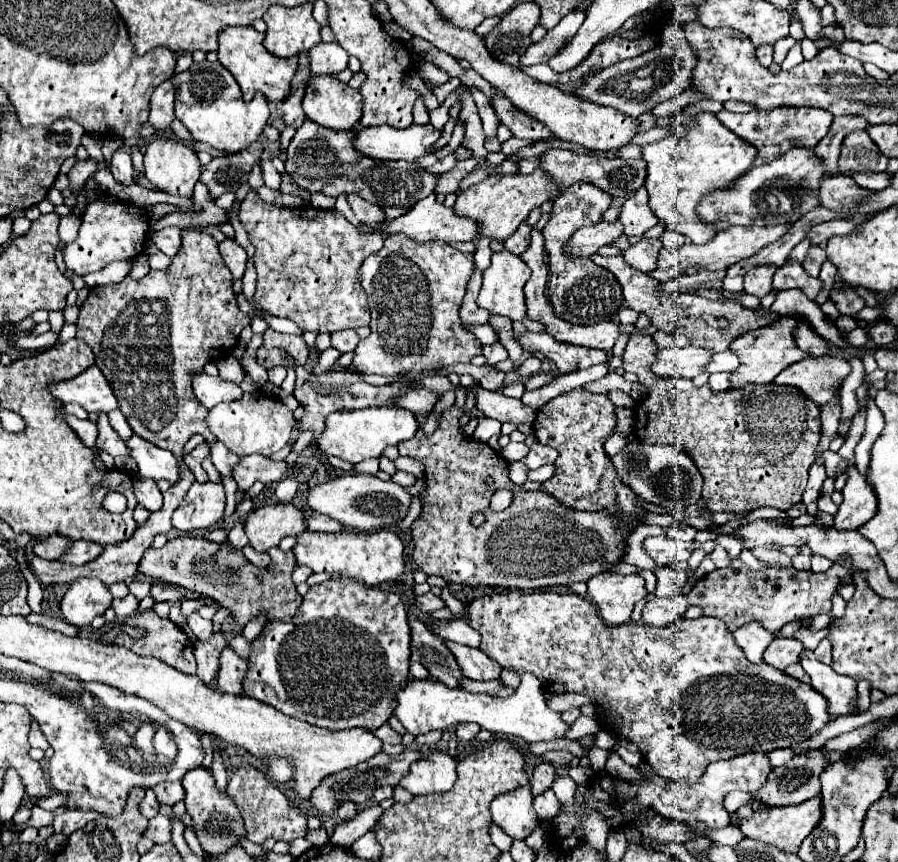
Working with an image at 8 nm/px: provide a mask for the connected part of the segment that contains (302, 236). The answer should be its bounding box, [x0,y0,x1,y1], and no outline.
[239,191,383,333]

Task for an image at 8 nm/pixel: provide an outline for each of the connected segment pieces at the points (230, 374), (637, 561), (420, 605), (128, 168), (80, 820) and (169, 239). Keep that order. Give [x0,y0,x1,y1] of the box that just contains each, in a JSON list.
[[217,357,245,383],[623,525,667,571],[415,591,445,613],[111,147,133,183],[53,811,103,837],[151,227,181,257]]

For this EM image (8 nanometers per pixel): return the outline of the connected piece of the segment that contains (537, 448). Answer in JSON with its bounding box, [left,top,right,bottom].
[523,445,559,469]

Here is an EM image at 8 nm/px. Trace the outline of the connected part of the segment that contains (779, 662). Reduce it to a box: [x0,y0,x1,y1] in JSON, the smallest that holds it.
[763,637,803,669]

